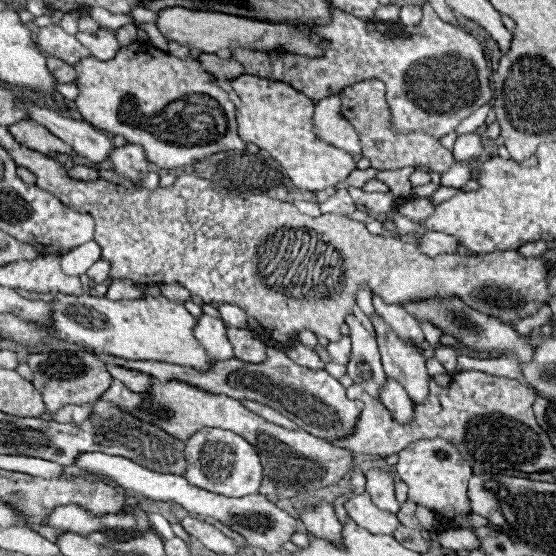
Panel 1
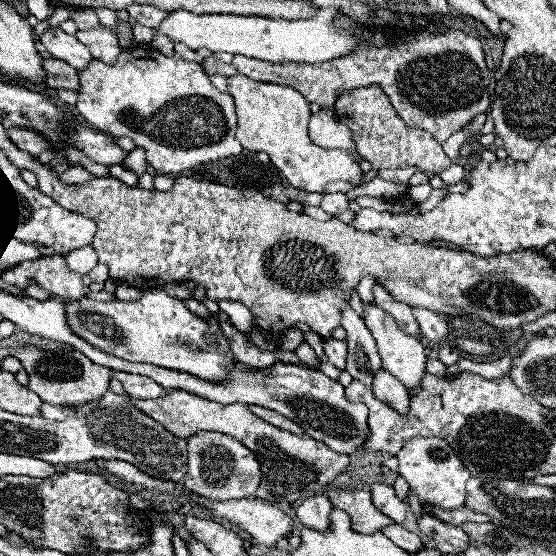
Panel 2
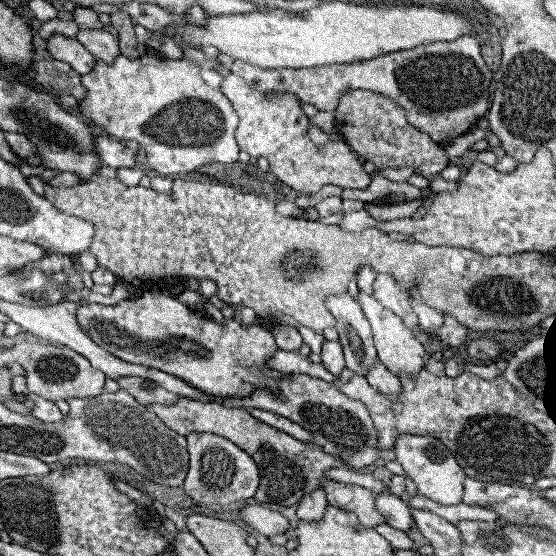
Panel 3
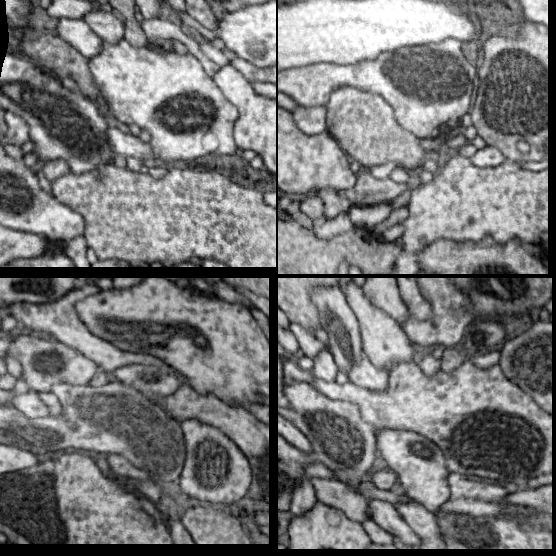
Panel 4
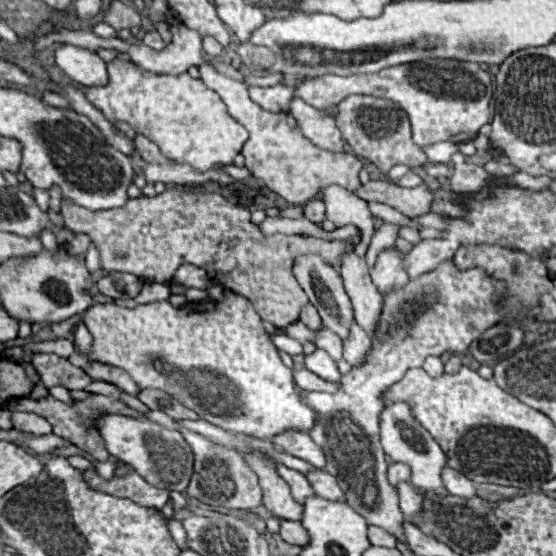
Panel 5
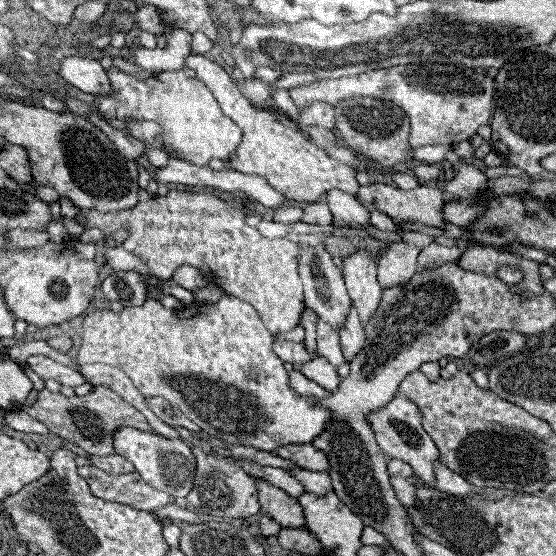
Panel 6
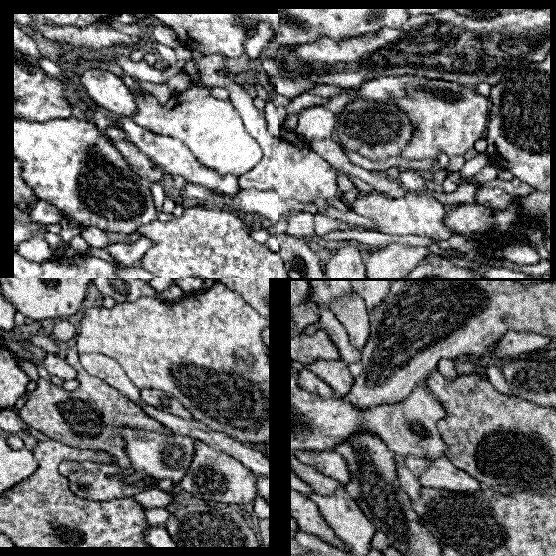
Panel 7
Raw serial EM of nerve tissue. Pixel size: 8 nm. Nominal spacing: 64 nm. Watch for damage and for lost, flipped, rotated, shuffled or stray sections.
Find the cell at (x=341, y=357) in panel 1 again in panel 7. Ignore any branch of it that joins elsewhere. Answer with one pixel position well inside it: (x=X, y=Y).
(x=336, y=373)

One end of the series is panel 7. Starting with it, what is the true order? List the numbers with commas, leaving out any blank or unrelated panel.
7, 6, 5, 4, 3, 2, 1

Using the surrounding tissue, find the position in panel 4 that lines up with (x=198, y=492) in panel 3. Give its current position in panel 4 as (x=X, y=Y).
(x=193, y=486)

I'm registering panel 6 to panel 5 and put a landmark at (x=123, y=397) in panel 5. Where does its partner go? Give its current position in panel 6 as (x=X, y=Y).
(x=120, y=398)

